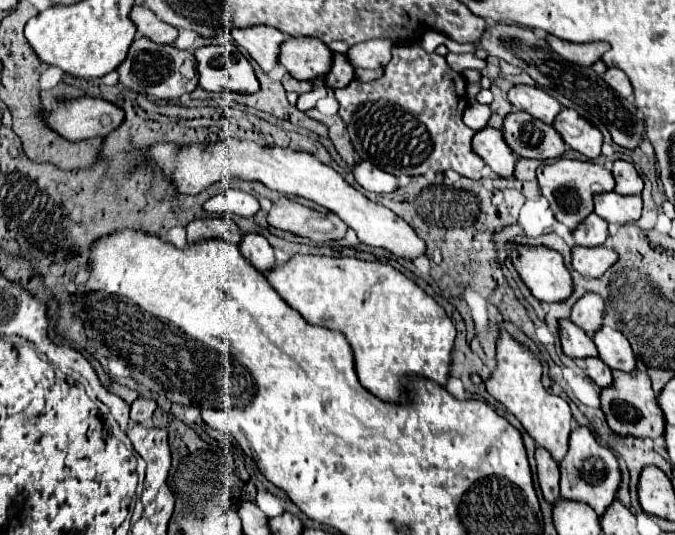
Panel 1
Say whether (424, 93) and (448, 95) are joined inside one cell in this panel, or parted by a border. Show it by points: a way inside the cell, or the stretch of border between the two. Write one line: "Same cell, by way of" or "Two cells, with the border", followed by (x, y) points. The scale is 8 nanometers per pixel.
Same cell, by way of (442, 97)

